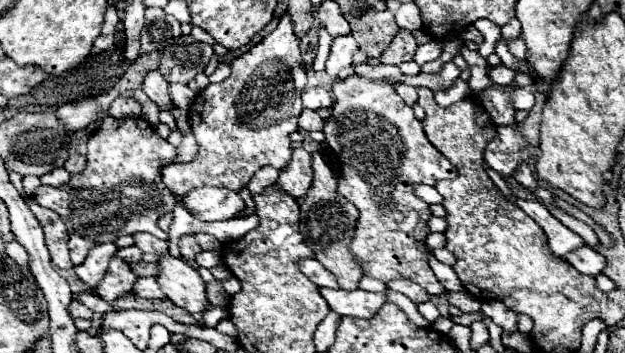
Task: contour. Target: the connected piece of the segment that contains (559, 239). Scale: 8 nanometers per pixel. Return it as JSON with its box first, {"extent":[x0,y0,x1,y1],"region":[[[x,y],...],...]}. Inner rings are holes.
{"extent":[508,198,584,256],"region":[[[508,198],[510,202],[514,202],[518,208],[522,208],[548,236],[548,244],[550,250],[556,256],[566,256],[568,252],[572,252],[578,246],[584,246],[584,240],[572,232],[570,228],[566,228],[562,222],[558,222],[546,208],[542,208],[542,204],[534,202],[534,200],[522,200],[522,198]]]}

